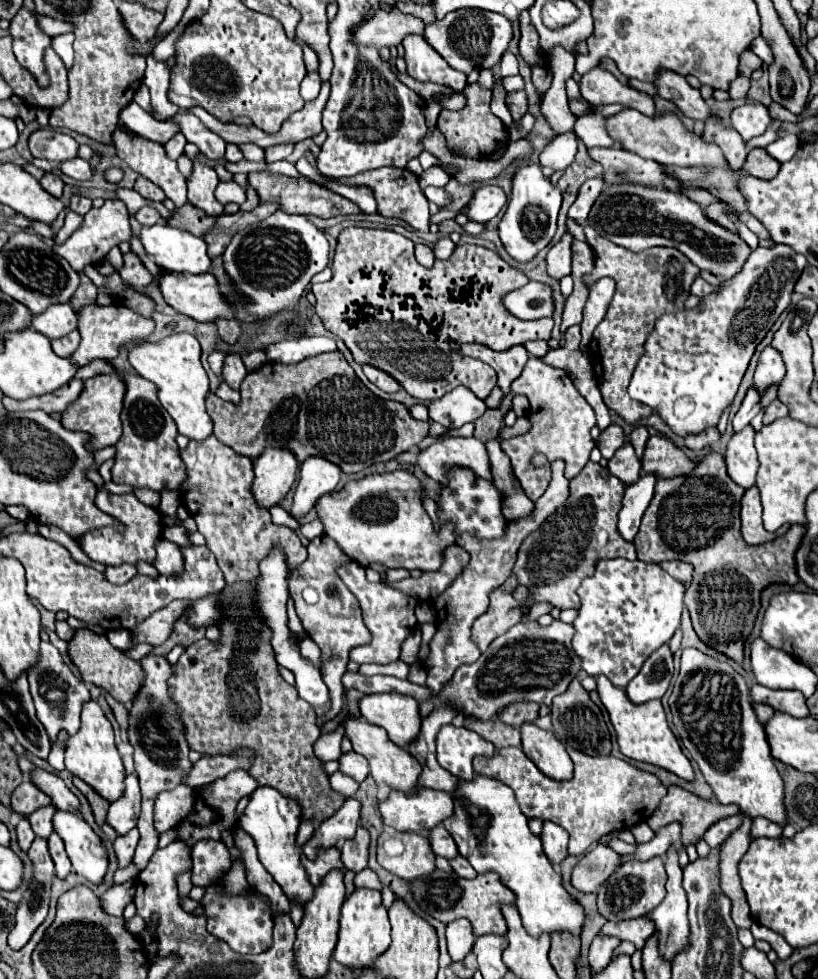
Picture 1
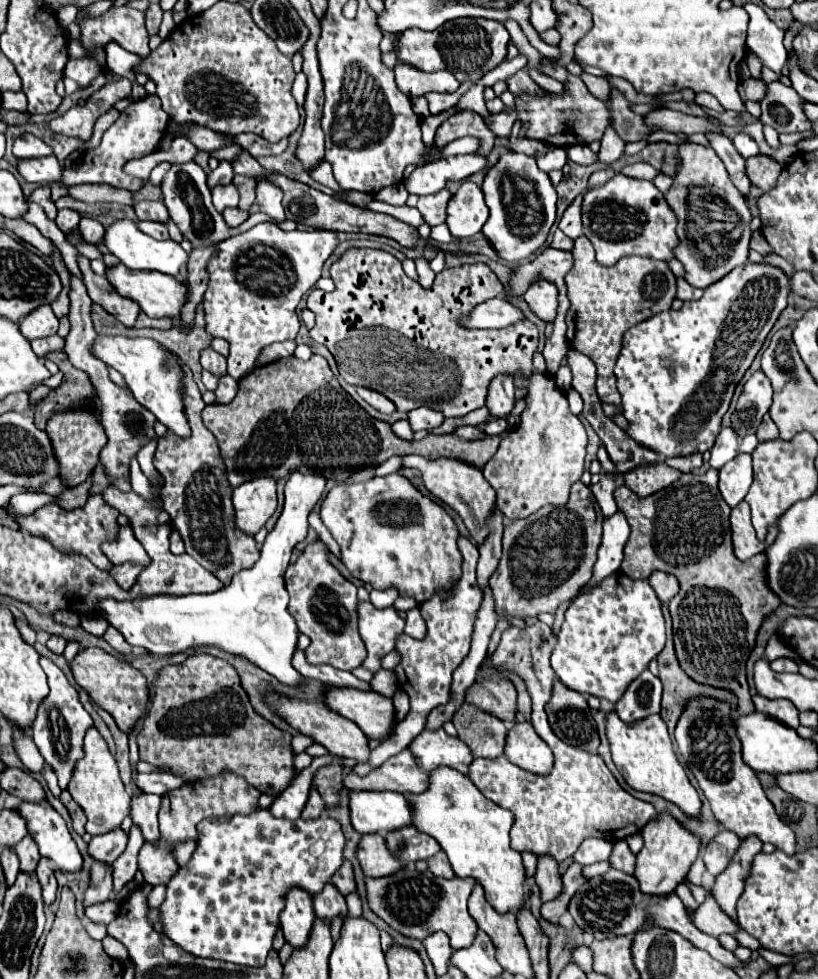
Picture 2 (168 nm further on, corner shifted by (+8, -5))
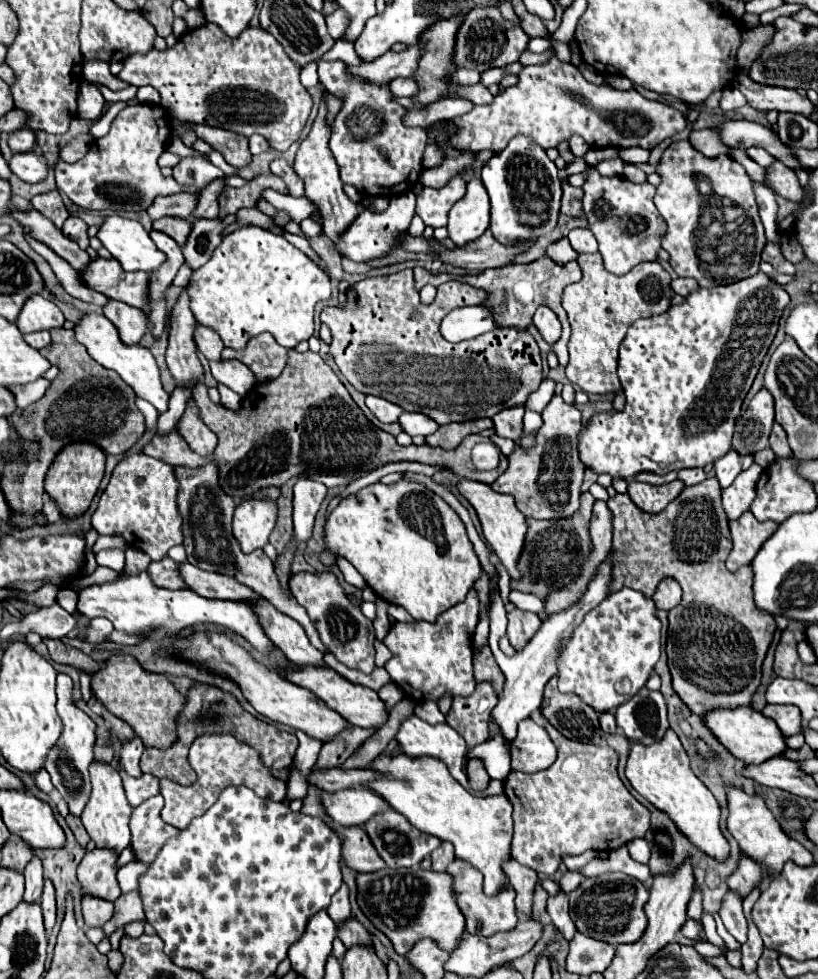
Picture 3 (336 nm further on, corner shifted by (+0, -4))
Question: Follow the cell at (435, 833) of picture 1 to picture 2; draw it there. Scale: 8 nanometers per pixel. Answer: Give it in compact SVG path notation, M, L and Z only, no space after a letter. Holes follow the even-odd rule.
M408 825L408 827L396 829L394 833L388 833L386 841L388 841L390 851L404 865L408 865L410 861L418 861L418 859L430 859L442 849L438 845L438 841L434 841L434 837L414 829L414 825Z

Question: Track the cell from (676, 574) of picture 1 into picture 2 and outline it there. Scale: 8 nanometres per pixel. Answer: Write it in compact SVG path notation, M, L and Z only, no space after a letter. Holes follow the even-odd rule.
M654 571L650 577L648 577L650 585L654 585L654 591L656 595L660 597L662 603L668 603L680 589L678 585L678 579L674 575L668 575L664 571Z

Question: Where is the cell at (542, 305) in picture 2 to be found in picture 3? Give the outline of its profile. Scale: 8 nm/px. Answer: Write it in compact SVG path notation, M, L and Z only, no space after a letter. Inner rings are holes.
M540 306L540 308L536 310L536 314L534 314L534 326L538 328L540 336L542 336L550 346L558 342L562 330L560 330L560 322L558 322L556 314L554 314L550 308Z

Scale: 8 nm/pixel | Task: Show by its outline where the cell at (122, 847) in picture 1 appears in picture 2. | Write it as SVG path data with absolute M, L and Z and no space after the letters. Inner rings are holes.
M100 861L92 863L90 869L90 887L84 895L84 905L92 905L98 901L106 901L112 897L112 865L102 865Z

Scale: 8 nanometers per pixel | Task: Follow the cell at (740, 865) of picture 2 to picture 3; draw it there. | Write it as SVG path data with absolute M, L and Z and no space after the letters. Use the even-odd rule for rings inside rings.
M728 892L728 894L726 894L726 898L724 898L724 902L722 902L720 918L722 918L726 930L728 930L740 944L744 944L744 942L746 942L746 934L748 934L748 924L746 924L744 912L742 912L742 900L740 900L734 892Z

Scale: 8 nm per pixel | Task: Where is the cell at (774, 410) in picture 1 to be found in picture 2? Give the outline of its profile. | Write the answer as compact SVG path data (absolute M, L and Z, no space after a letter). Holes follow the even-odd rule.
M768 413L762 419L762 425L758 427L756 437L758 437L758 441L768 441L768 439L776 439L778 437L778 427L774 425L774 421L772 421L772 417Z

